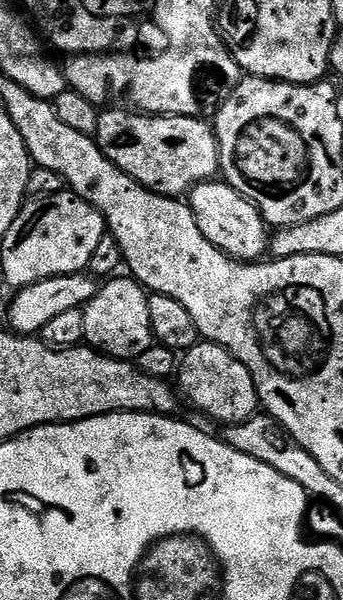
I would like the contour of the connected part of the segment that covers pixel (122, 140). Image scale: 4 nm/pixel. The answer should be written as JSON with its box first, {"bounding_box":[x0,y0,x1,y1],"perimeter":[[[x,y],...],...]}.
{"bounding_box":[95,110,221,199],"perimeter":[[[104,110],[95,138],[103,153],[129,177],[152,193],[181,199],[196,185],[218,176],[221,168],[219,143],[208,120],[142,113],[135,115],[134,119],[123,119],[115,111]]]}

